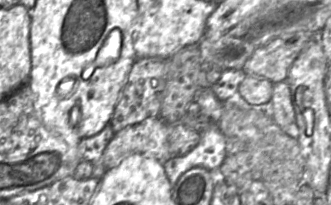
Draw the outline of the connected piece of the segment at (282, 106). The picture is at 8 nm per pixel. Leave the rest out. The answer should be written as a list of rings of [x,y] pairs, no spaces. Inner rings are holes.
[[[287,81],[274,84],[271,99],[271,117],[290,137],[298,139],[299,129],[292,101],[292,94]]]

